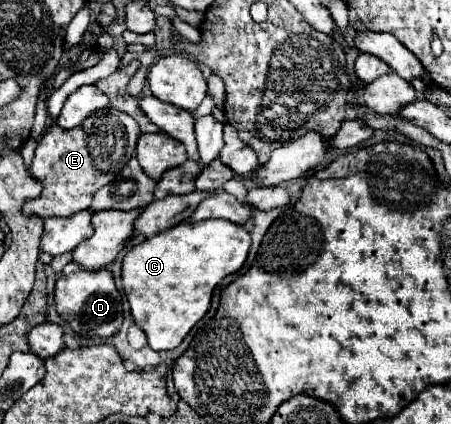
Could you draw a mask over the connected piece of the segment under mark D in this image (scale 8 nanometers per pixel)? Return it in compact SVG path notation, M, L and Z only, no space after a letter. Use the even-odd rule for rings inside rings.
M68 263L58 275L54 301L60 317L80 335L80 337L110 337L122 325L122 297L116 289L114 275L108 269L84 269L78 263Z

